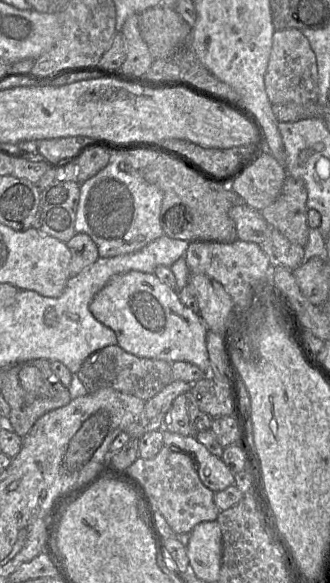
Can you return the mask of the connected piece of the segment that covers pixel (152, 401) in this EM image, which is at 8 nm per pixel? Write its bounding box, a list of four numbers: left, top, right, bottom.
[138,380,192,434]

